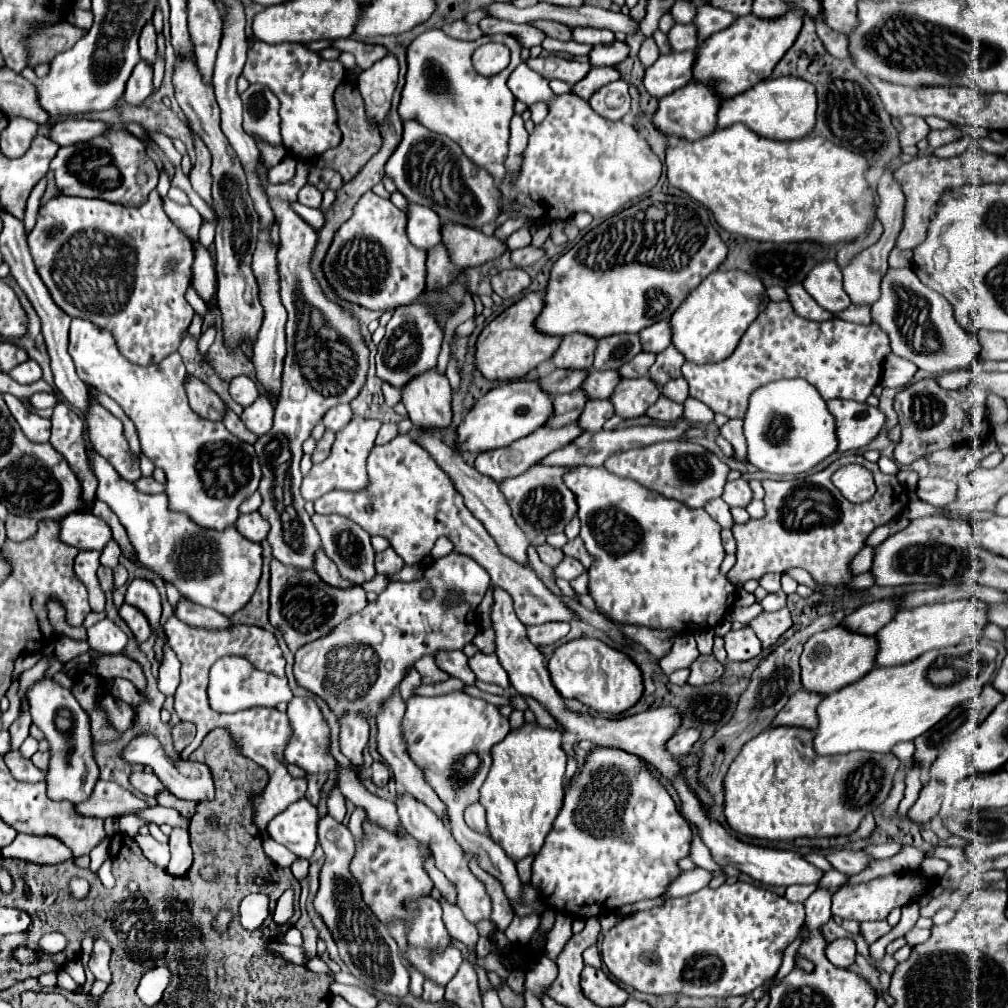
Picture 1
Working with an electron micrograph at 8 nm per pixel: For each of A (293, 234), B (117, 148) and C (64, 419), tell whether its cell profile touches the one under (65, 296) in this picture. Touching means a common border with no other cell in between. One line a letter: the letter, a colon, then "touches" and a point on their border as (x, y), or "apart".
A: apart
B: touches (106, 200)
C: apart

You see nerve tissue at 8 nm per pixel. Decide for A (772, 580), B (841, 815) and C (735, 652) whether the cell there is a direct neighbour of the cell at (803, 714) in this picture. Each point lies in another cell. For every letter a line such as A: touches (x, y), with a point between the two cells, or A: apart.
A: apart
B: touches (794, 725)
C: apart

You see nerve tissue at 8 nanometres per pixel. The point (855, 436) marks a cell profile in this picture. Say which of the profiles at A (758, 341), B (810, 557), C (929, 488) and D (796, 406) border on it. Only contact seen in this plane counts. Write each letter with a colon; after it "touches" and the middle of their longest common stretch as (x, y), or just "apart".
A: touches (846, 399)
B: touches (851, 451)
C: apart
D: touches (834, 424)

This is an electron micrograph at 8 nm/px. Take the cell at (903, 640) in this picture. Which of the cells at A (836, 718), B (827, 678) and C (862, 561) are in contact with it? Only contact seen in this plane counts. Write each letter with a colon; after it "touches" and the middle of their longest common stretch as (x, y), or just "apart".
A: touches (927, 651)
B: touches (877, 651)
C: apart

